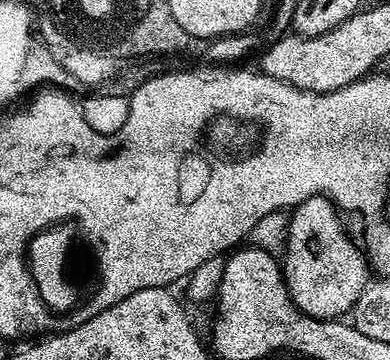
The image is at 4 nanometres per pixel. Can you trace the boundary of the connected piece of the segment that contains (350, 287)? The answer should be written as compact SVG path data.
M308 198L302 204L291 207L288 239L282 255L282 273L293 304L312 318L343 319L368 287L368 259L346 233L341 215L329 198Z

